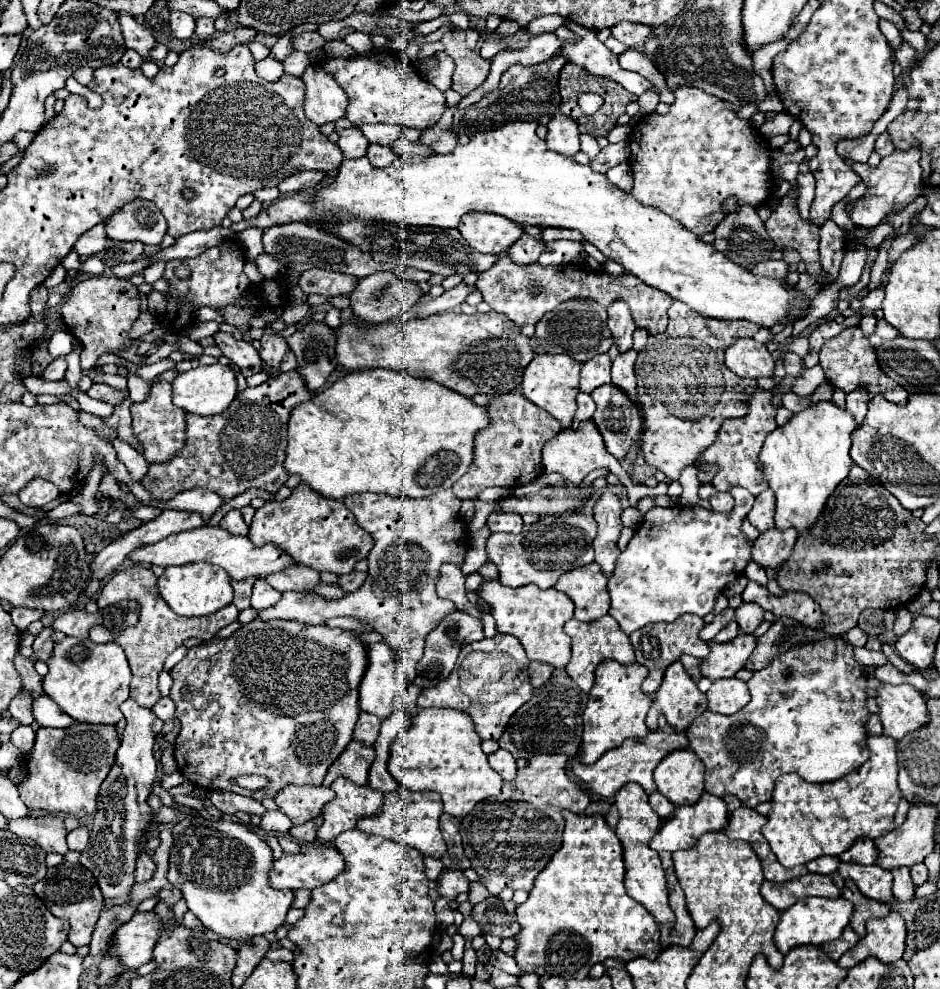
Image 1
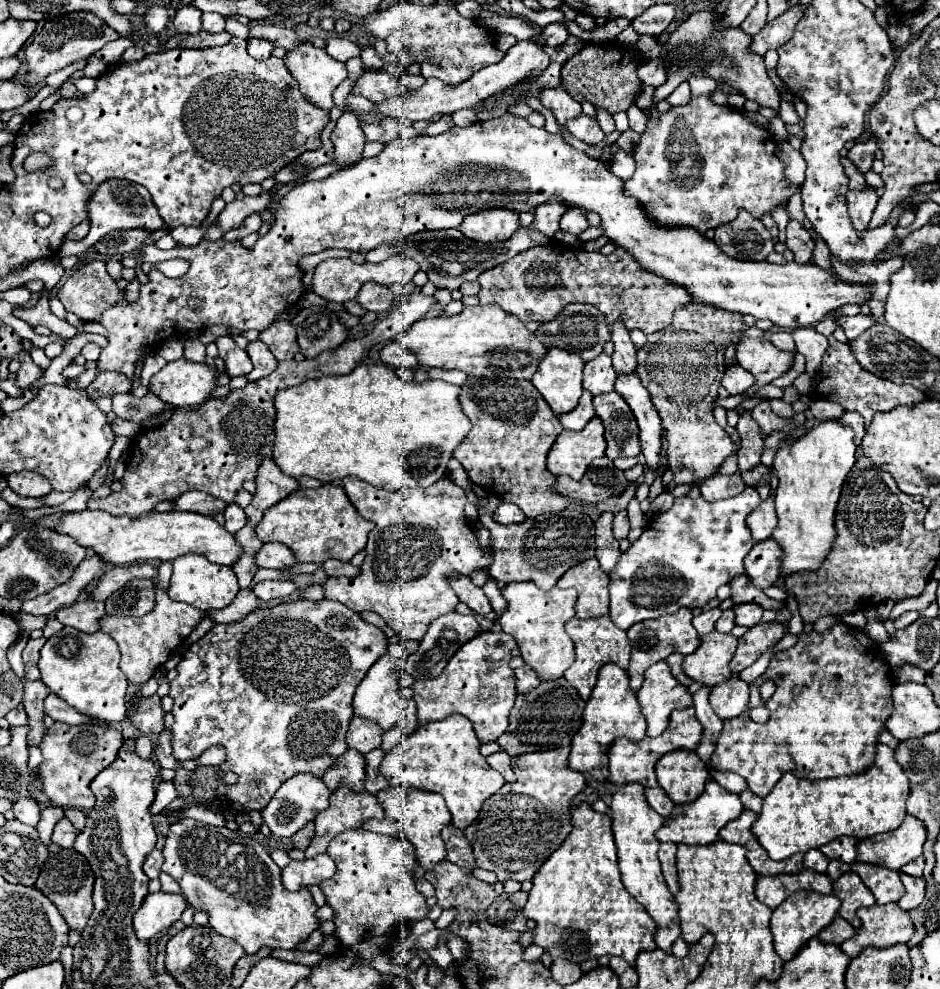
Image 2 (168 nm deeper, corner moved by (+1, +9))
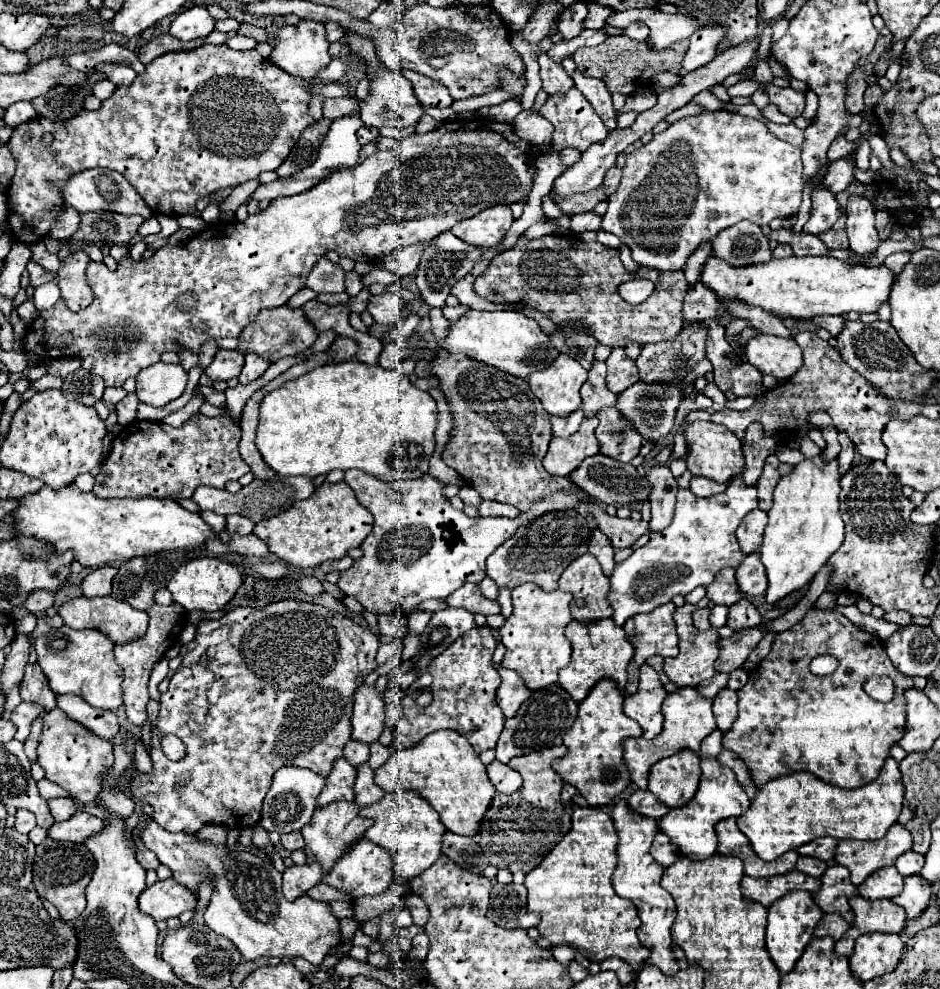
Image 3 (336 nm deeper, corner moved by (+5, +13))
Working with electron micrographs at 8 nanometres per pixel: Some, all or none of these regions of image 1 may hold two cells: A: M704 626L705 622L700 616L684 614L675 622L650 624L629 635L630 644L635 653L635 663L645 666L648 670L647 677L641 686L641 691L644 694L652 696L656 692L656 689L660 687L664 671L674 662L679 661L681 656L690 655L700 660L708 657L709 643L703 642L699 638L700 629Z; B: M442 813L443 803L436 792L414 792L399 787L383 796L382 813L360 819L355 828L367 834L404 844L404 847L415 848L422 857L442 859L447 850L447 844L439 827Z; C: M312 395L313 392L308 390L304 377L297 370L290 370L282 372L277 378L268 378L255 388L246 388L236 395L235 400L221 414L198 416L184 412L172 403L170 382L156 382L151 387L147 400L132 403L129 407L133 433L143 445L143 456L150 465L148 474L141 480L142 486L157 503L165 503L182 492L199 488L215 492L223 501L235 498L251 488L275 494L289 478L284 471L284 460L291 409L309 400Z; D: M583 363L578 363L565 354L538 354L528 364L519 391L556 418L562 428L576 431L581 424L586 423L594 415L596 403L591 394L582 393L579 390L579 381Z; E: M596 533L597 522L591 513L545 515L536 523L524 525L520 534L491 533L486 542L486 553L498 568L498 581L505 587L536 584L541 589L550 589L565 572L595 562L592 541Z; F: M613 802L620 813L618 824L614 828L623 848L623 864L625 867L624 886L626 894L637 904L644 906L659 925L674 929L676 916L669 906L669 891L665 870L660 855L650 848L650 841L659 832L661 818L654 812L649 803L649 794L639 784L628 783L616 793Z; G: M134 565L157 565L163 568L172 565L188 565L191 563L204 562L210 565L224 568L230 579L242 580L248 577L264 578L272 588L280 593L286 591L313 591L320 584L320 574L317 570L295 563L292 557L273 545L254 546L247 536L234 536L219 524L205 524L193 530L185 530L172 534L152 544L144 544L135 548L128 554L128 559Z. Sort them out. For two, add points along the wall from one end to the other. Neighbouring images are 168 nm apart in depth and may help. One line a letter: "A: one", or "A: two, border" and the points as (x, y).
A: one
B: one
C: two, border (186, 412), (184, 415), (183, 445), (165, 461), (149, 464)
D: two, border (579, 391), (575, 398), (575, 413), (569, 426)
E: one
F: one
G: two, border (295, 563), (289, 564), (279, 571), (268, 573), (263, 577)

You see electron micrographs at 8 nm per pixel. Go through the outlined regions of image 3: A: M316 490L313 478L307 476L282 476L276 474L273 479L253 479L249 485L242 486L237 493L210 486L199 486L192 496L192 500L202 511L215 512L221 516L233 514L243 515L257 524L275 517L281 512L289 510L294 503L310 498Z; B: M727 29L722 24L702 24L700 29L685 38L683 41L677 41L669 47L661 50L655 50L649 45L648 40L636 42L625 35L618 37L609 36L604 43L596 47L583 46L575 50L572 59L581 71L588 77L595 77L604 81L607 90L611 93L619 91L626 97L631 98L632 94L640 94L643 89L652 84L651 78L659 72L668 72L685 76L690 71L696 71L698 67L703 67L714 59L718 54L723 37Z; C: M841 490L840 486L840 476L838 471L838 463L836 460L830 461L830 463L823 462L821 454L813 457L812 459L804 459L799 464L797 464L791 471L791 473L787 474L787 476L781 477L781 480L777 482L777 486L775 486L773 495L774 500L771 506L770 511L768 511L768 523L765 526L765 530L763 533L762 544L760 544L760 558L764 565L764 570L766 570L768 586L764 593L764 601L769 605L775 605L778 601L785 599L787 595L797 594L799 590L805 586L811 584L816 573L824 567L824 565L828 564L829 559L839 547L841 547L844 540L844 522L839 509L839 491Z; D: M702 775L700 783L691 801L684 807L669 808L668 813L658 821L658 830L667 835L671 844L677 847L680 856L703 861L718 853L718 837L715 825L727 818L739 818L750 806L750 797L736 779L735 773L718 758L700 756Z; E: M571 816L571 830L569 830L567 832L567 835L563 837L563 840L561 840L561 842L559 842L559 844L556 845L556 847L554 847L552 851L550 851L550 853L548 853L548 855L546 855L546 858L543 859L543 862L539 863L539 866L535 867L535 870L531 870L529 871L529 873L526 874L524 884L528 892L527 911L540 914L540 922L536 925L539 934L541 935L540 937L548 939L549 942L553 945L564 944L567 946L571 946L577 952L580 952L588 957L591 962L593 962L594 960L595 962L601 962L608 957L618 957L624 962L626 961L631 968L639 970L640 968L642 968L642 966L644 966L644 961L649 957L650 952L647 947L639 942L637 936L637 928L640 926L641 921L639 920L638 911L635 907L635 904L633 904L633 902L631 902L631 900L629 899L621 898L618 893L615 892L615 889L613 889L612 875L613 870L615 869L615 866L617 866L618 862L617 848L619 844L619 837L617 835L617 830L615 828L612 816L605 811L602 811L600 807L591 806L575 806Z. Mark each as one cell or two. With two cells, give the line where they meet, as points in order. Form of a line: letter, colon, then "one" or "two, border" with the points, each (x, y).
A: one
B: two, border (690, 38), (684, 56), (678, 74)
C: one
D: one
E: one

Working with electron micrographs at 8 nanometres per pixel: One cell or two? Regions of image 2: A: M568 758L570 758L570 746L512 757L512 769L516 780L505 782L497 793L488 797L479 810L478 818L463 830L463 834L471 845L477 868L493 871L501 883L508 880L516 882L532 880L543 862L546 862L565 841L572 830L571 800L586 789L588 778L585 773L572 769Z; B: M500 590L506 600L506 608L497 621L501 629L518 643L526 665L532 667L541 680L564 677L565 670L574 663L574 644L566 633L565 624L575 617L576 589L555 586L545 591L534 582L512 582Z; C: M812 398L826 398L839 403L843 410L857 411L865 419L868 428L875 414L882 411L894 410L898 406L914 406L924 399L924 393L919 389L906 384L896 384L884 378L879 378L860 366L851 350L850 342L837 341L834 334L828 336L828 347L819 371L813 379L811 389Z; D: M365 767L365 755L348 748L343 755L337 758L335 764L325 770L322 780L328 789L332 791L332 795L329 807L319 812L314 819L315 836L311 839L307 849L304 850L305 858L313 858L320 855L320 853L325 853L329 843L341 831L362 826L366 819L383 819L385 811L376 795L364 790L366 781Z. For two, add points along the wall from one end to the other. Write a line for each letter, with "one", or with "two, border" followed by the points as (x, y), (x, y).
A: one
B: one
C: one
D: two, border (364, 790), (357, 791), (344, 784), (340, 784), (332, 792)

